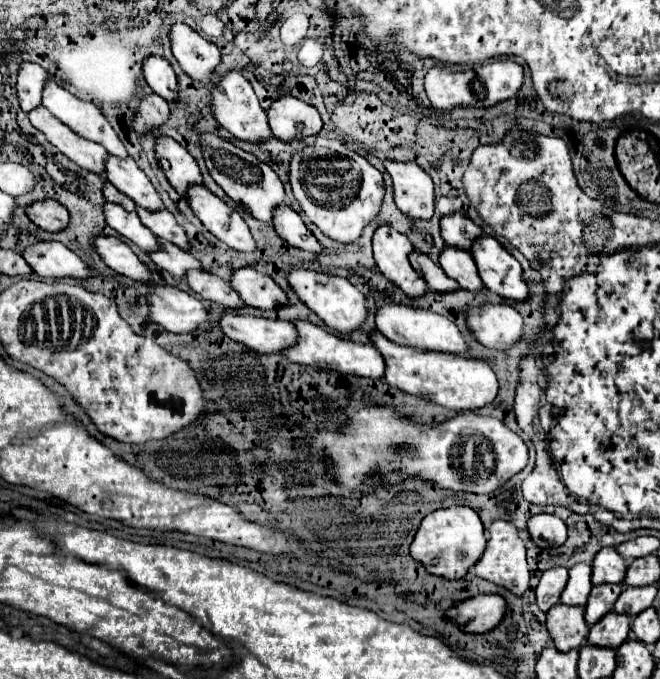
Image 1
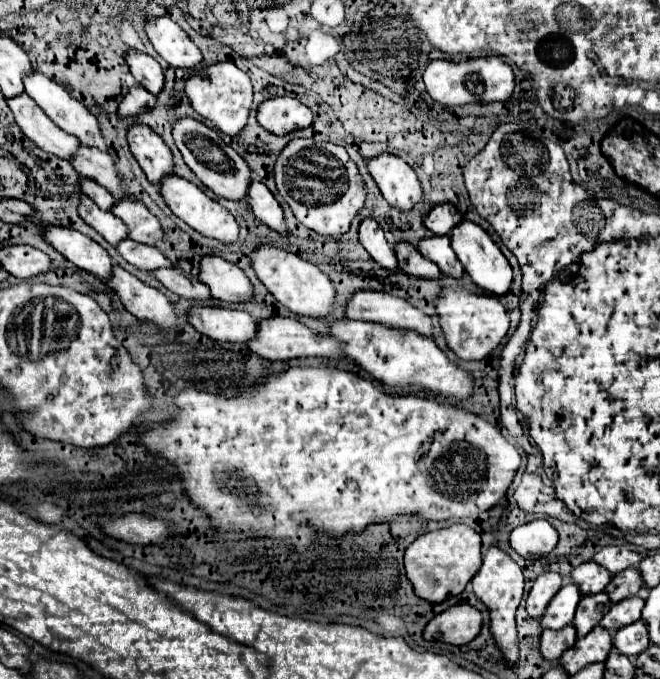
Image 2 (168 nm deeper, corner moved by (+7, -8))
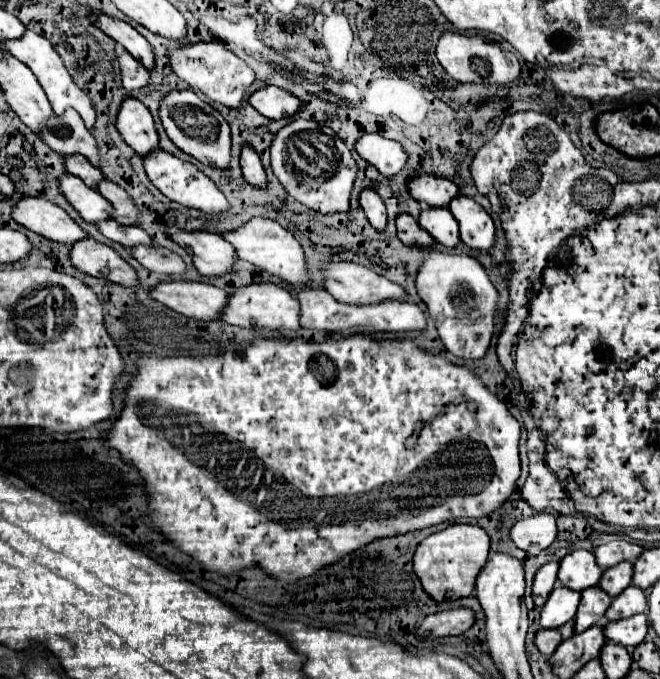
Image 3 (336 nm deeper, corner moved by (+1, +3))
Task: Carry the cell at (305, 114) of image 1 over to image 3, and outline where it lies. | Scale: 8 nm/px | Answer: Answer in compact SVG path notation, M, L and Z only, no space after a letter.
M265 86L257 90L255 94L251 94L249 104L255 106L257 112L261 112L265 118L271 120L291 118L301 108L301 100L295 94L281 90L277 86Z

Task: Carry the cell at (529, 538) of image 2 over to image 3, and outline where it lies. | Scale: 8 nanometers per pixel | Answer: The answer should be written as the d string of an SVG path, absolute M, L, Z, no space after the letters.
M547 512L523 518L511 528L511 540L517 544L517 548L529 554L539 554L541 550L545 550L555 540L555 536L557 536L555 516Z

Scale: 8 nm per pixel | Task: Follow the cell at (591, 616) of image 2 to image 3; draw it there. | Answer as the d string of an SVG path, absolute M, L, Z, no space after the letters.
M599 586L583 590L581 604L579 604L577 616L575 616L575 632L583 632L583 630L599 624L609 606L611 606L611 596L607 592L603 592Z

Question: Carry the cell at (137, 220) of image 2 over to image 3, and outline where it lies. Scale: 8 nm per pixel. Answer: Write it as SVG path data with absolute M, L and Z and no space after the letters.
M103 180L99 184L99 194L103 198L107 198L115 212L113 212L113 220L117 220L123 226L135 226L139 220L139 208L135 208L135 200L131 200L131 196L127 196L125 188L119 188L115 182Z

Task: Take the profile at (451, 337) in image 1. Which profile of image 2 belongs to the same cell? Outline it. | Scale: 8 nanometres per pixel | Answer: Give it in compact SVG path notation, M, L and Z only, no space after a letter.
M379 291L353 293L345 305L345 317L393 325L401 329L413 329L425 337L431 337L431 319L425 317L423 311L413 307L409 301L389 293Z

